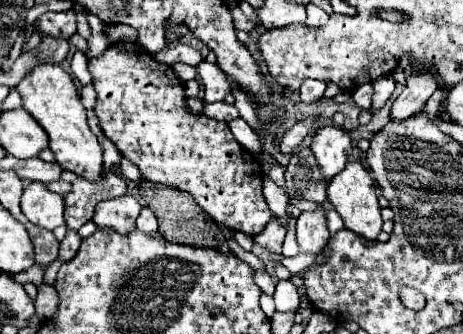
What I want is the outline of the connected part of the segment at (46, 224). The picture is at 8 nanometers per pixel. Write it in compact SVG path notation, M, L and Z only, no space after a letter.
M32 182L20 202L22 214L36 226L44 230L54 230L64 224L64 210L62 210L62 196L46 190L42 182Z

